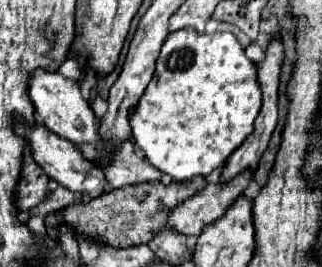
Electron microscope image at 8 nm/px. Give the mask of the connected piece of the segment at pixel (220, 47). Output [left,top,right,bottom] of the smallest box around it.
[132,27,262,181]

